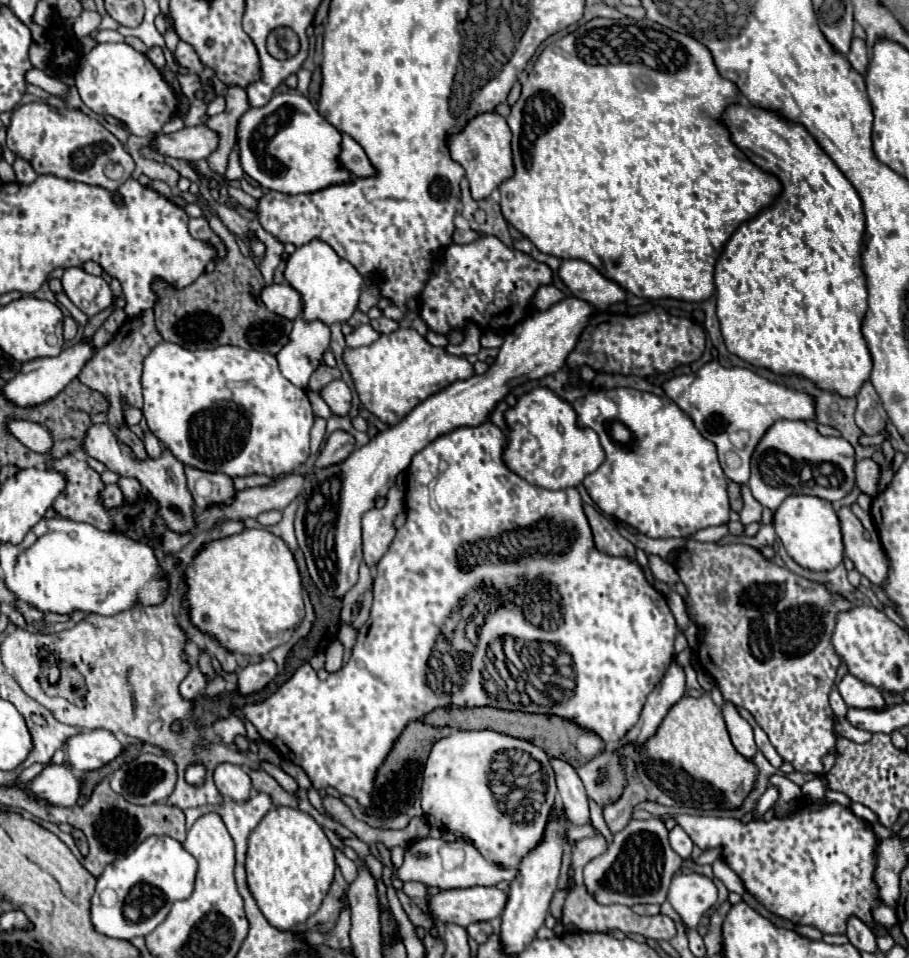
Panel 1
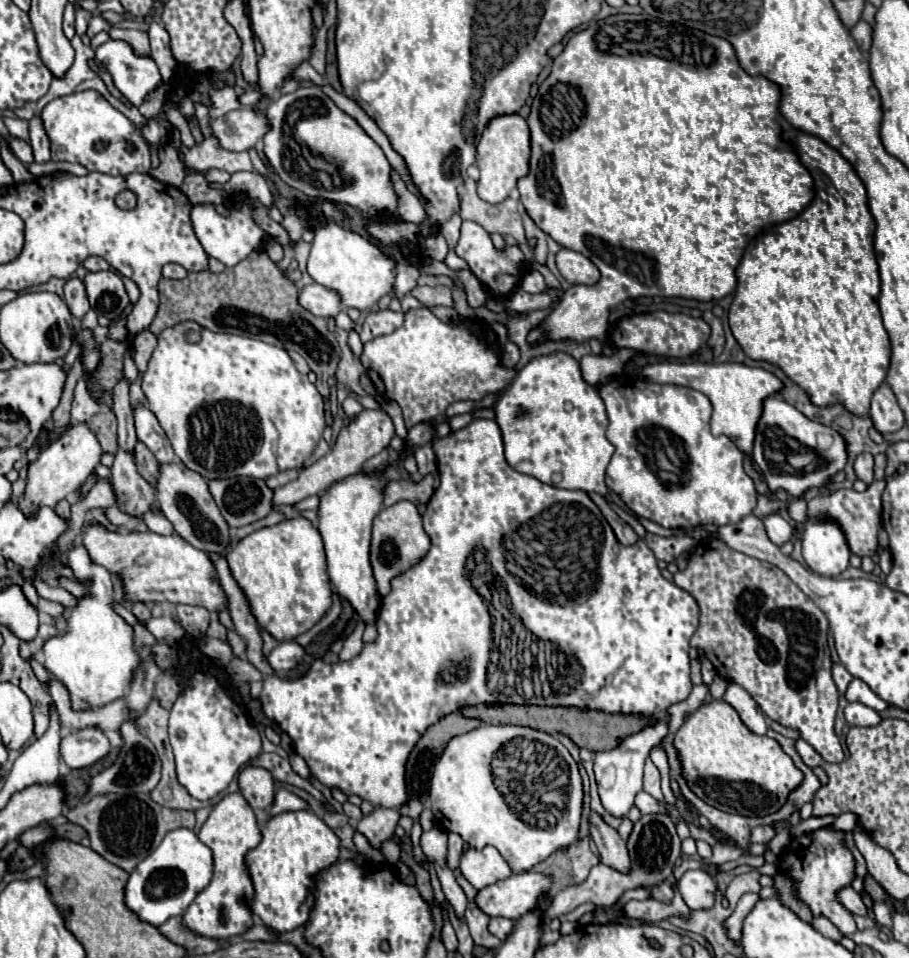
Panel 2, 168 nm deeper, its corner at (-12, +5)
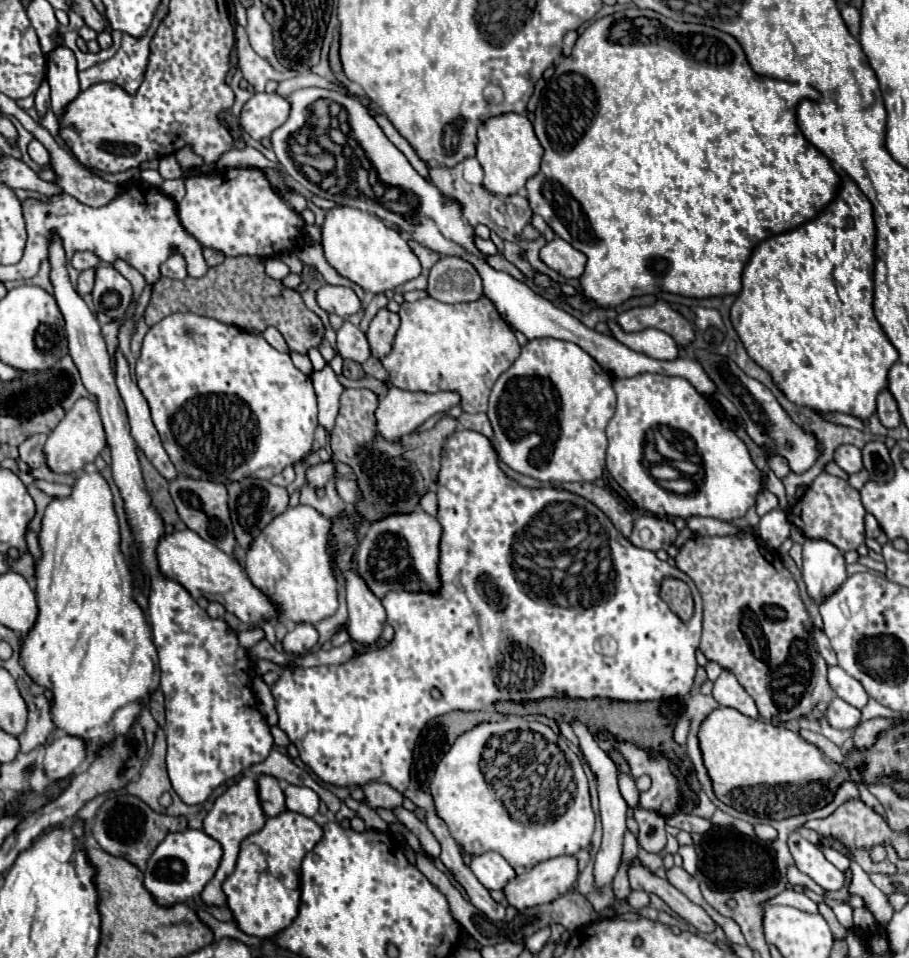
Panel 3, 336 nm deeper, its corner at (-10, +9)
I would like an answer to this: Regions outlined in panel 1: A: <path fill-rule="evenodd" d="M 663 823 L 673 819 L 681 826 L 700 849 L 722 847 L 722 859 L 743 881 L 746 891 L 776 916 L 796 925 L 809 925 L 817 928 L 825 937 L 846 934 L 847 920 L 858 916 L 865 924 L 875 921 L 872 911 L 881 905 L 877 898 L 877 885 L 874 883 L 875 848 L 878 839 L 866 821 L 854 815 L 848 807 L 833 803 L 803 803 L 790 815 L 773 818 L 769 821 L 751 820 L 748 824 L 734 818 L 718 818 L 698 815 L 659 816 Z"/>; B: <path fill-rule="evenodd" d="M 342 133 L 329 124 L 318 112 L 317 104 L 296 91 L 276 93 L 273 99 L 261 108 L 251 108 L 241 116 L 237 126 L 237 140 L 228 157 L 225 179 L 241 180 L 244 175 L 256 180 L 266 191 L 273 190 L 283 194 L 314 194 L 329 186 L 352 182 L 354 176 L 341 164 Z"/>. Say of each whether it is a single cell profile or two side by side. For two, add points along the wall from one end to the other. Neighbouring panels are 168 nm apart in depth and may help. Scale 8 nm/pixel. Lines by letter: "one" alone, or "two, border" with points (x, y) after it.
A: one
B: two, border (237, 140), (239, 161), (245, 174)

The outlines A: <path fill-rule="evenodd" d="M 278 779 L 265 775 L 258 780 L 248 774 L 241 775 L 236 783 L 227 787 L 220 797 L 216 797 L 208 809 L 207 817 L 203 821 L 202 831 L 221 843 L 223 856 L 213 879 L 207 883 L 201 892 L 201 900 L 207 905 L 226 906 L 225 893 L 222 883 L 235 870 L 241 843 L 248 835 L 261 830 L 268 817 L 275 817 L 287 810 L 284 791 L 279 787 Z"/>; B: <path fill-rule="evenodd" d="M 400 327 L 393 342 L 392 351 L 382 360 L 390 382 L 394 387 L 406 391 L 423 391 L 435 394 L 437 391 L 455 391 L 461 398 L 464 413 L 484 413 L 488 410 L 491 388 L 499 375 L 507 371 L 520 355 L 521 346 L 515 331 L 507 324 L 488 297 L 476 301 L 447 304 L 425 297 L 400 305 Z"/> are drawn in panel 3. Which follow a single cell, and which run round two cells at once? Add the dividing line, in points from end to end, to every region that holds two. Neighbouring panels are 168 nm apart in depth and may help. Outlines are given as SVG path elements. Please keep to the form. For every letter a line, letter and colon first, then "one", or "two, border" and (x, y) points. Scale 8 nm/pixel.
A: two, border (258, 780), (259, 802), (267, 817)
B: one

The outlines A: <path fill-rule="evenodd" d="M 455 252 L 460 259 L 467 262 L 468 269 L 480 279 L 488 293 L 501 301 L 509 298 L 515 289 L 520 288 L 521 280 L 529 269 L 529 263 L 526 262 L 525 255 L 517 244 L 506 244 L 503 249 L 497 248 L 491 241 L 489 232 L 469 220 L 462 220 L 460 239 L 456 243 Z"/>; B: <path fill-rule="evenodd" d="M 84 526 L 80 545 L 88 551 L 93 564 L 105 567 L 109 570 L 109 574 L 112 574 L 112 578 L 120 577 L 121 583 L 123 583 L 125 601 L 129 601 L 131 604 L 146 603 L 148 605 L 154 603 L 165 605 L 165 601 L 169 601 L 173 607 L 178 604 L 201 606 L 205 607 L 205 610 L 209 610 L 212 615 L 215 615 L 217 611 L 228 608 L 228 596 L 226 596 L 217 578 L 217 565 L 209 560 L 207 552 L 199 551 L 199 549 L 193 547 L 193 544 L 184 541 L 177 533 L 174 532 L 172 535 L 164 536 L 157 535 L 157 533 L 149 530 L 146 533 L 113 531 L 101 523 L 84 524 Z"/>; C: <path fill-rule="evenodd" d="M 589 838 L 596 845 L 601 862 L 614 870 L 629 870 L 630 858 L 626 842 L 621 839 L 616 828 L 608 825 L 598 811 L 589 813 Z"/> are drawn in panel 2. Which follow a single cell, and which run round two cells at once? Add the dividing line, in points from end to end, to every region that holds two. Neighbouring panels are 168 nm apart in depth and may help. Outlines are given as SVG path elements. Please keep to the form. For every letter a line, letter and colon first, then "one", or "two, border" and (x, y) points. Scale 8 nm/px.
A: one
B: one
C: one

